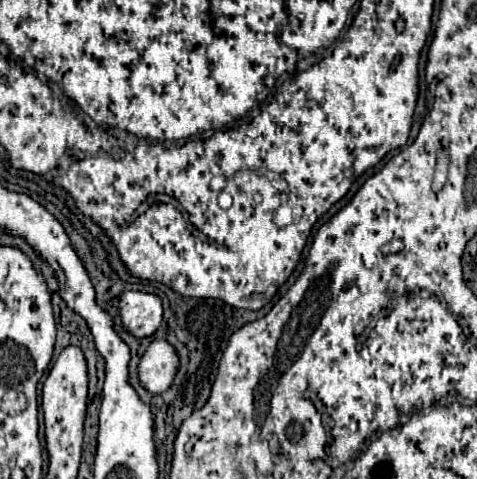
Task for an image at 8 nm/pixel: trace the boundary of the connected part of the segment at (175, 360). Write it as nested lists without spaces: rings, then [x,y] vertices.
[[[153,340],[139,362],[139,380],[153,392],[163,394],[179,370],[179,354],[167,340]]]

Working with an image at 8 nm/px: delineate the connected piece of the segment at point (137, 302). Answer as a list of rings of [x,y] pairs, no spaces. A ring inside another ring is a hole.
[[[129,290],[121,296],[119,308],[123,324],[137,338],[151,336],[163,322],[163,302],[157,294]]]

